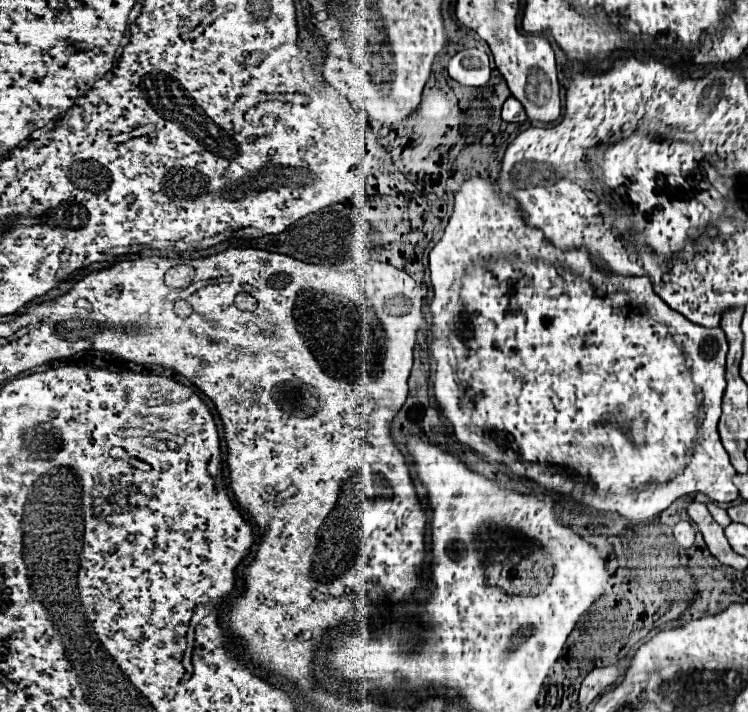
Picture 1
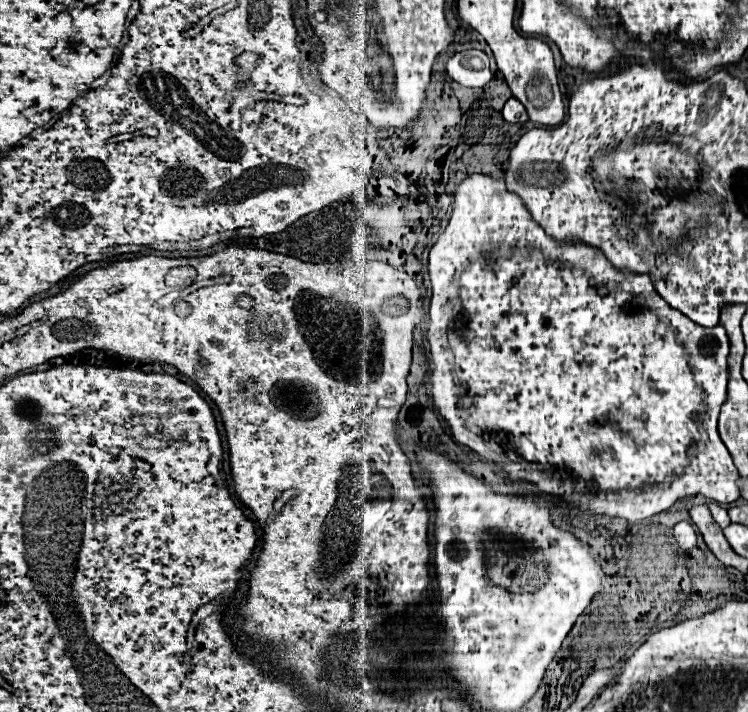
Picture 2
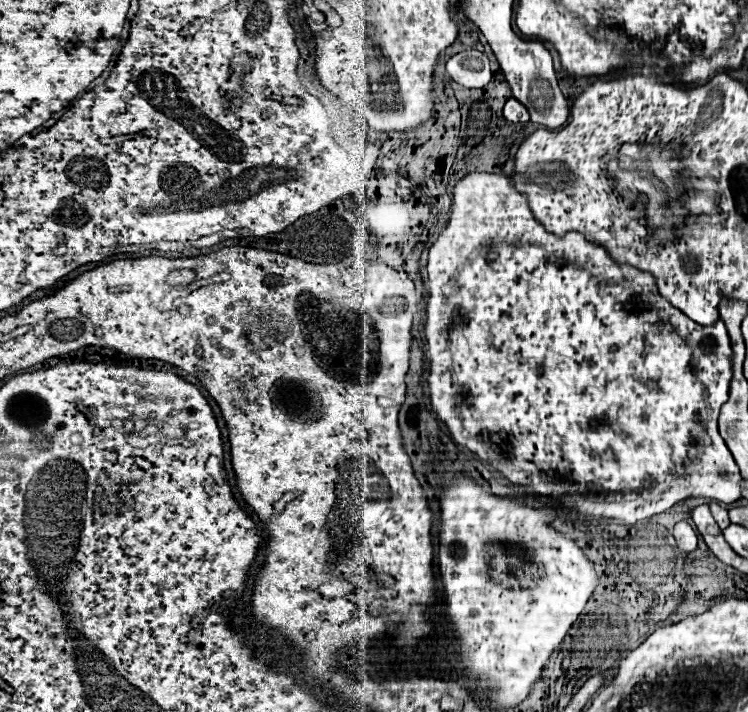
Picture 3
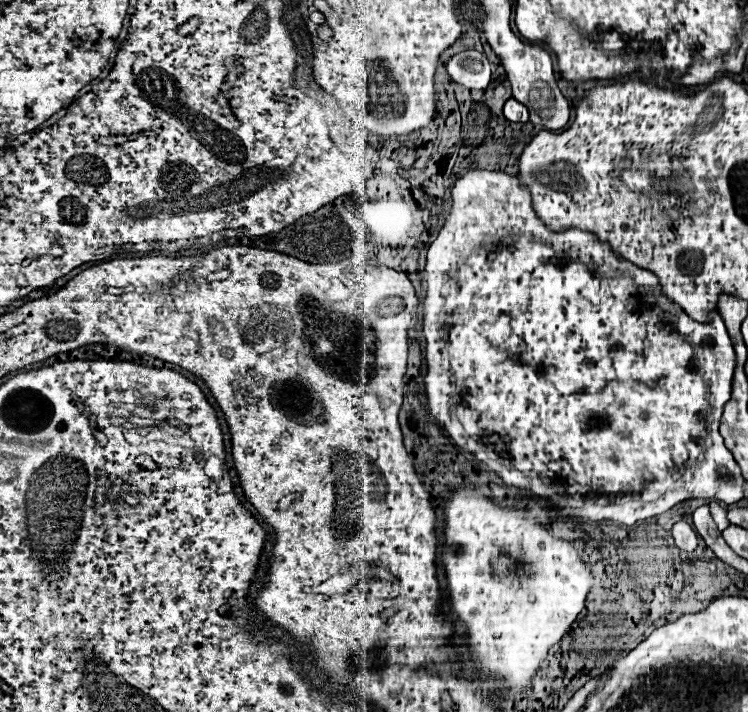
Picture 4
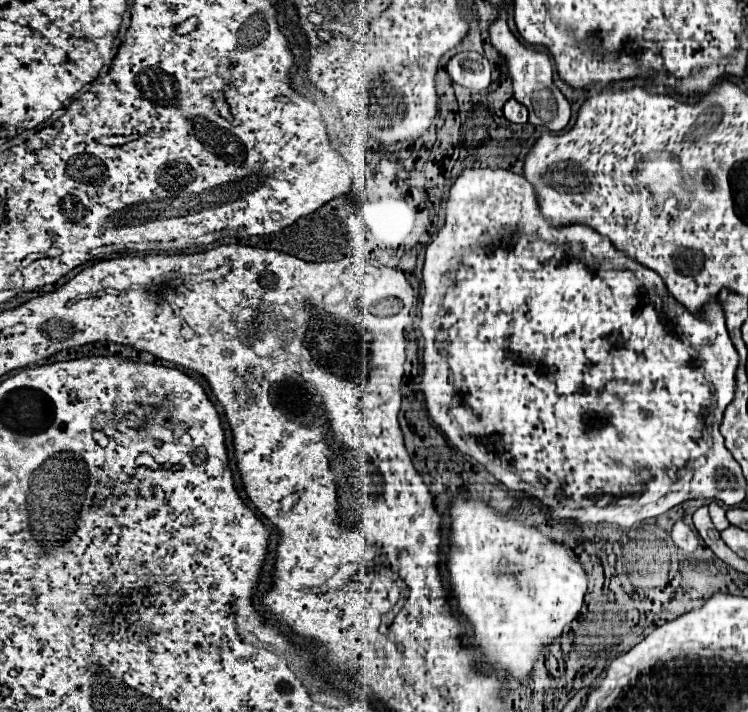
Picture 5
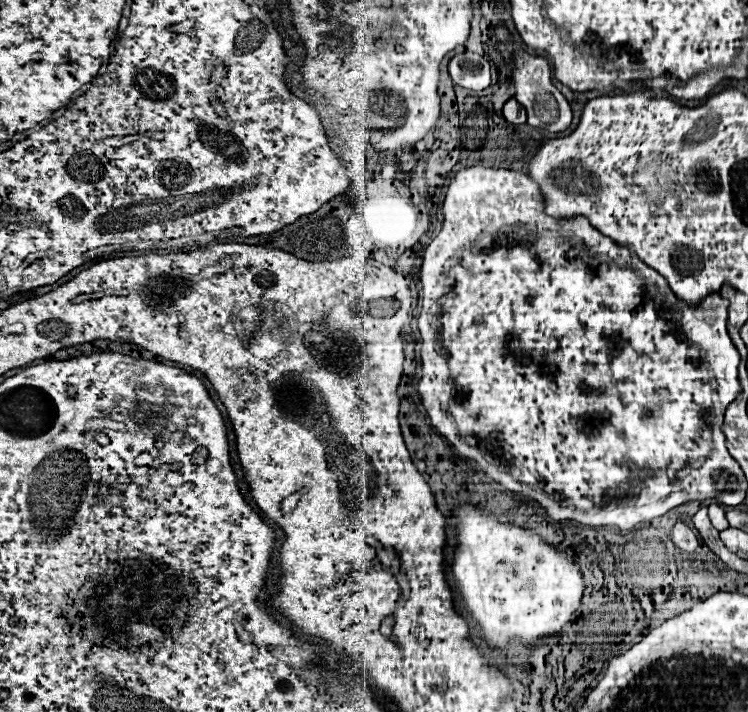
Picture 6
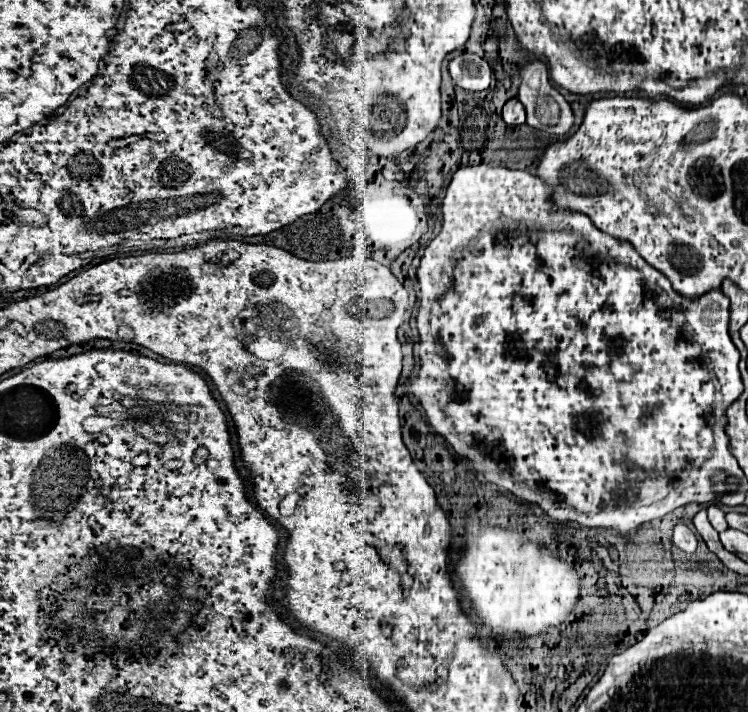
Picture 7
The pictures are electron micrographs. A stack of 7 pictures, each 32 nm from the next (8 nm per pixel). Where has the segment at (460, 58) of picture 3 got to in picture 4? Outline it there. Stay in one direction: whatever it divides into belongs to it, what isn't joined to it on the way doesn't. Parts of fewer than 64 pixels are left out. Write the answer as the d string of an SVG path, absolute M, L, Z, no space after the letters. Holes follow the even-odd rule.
M466 50L452 56L446 64L446 72L456 84L462 84L470 90L484 90L492 76L488 58L476 50Z

